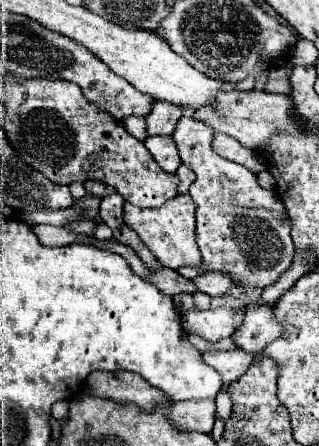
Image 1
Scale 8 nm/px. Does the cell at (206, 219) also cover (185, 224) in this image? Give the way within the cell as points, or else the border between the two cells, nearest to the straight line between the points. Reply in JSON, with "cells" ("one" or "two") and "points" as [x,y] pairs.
{"cells":"two","points":[[188,193],[196,204],[195,238],[198,249],[200,249],[202,254],[202,264],[195,266]]}

